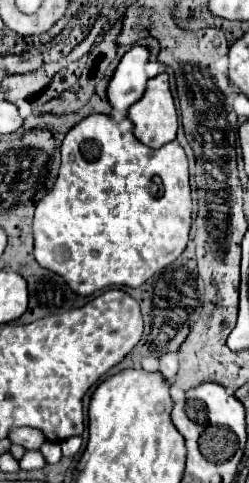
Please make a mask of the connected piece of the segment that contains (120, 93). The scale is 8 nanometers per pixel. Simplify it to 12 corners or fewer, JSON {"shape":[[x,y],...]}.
{"shape":[[131,47],[107,83],[113,109],[145,93],[147,47]]}

